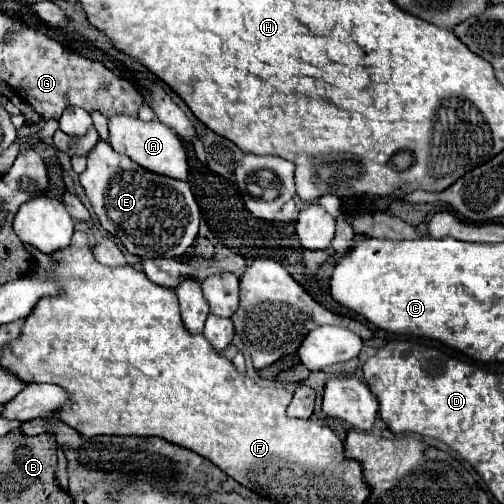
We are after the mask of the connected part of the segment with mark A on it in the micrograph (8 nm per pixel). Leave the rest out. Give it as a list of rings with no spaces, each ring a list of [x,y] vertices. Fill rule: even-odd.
[[[124,113],[108,117],[108,129],[110,129],[110,145],[114,151],[128,155],[134,163],[148,171],[156,171],[160,175],[186,179],[188,177],[188,161],[182,147],[182,141],[178,139],[176,131],[172,131],[168,125],[160,123],[158,119],[142,121],[138,117],[130,117]]]

